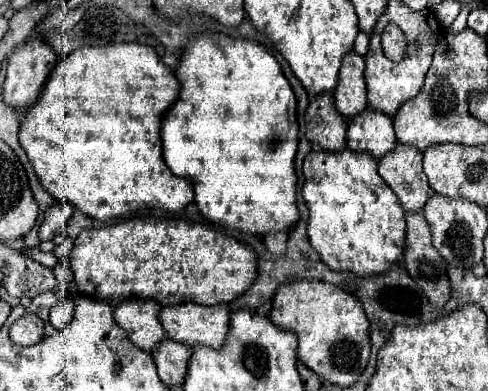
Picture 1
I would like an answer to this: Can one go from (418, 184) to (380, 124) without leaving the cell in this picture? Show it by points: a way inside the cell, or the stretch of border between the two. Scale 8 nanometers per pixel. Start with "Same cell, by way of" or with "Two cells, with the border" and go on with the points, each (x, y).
Two cells, with the border (377, 160), (383, 160), (383, 158), (387, 156), (387, 154), (395, 152), (396, 145), (399, 144)

